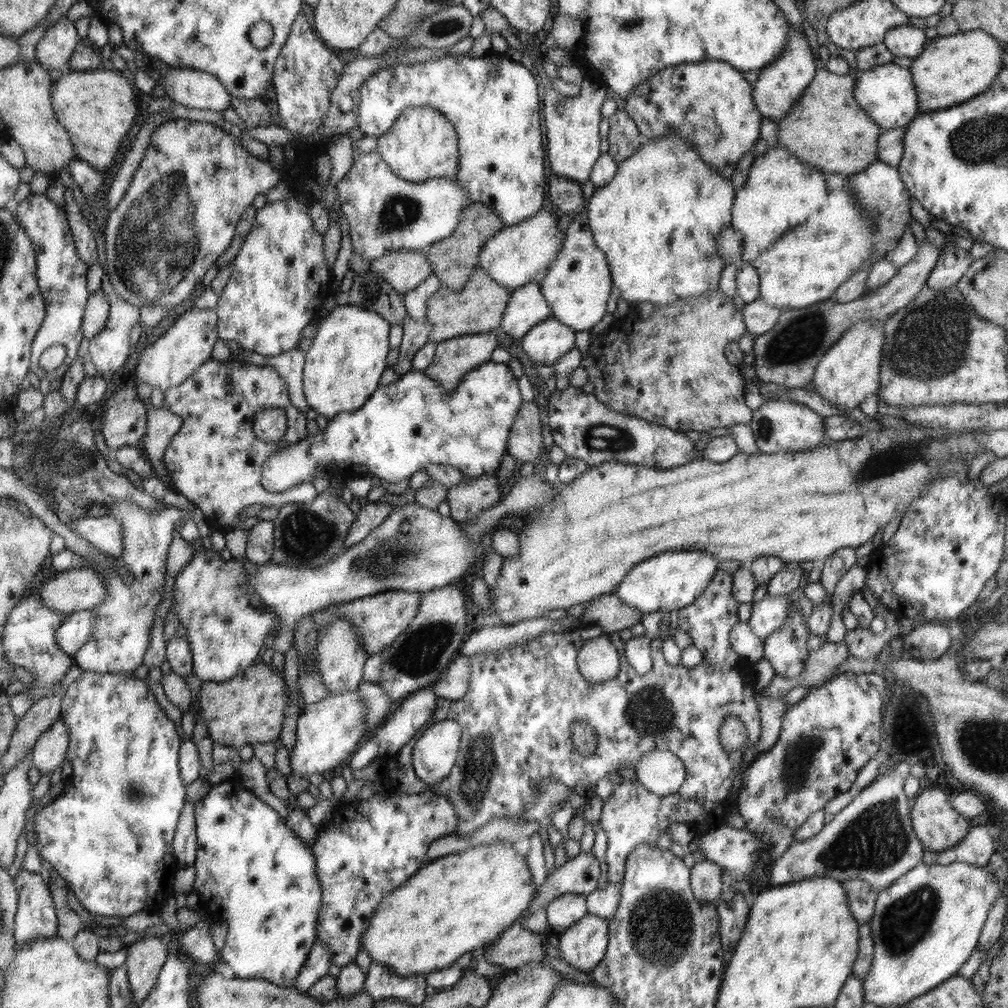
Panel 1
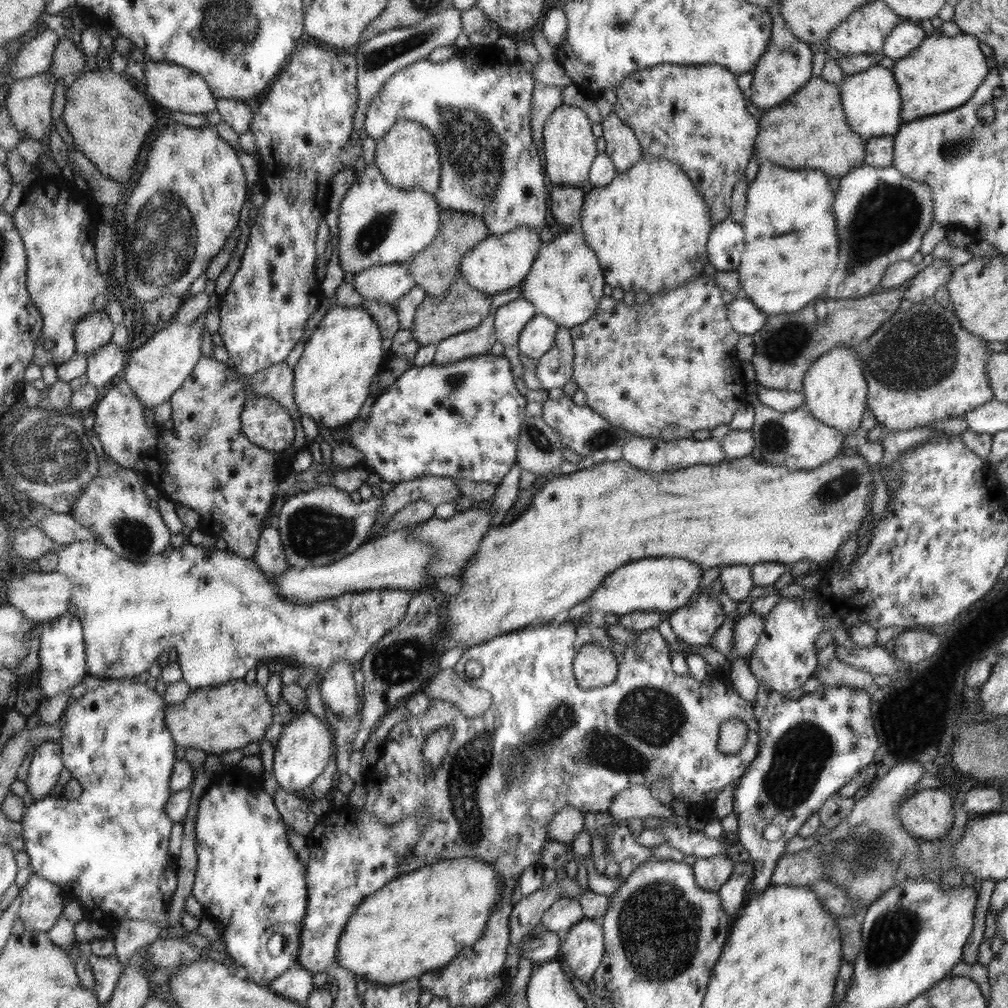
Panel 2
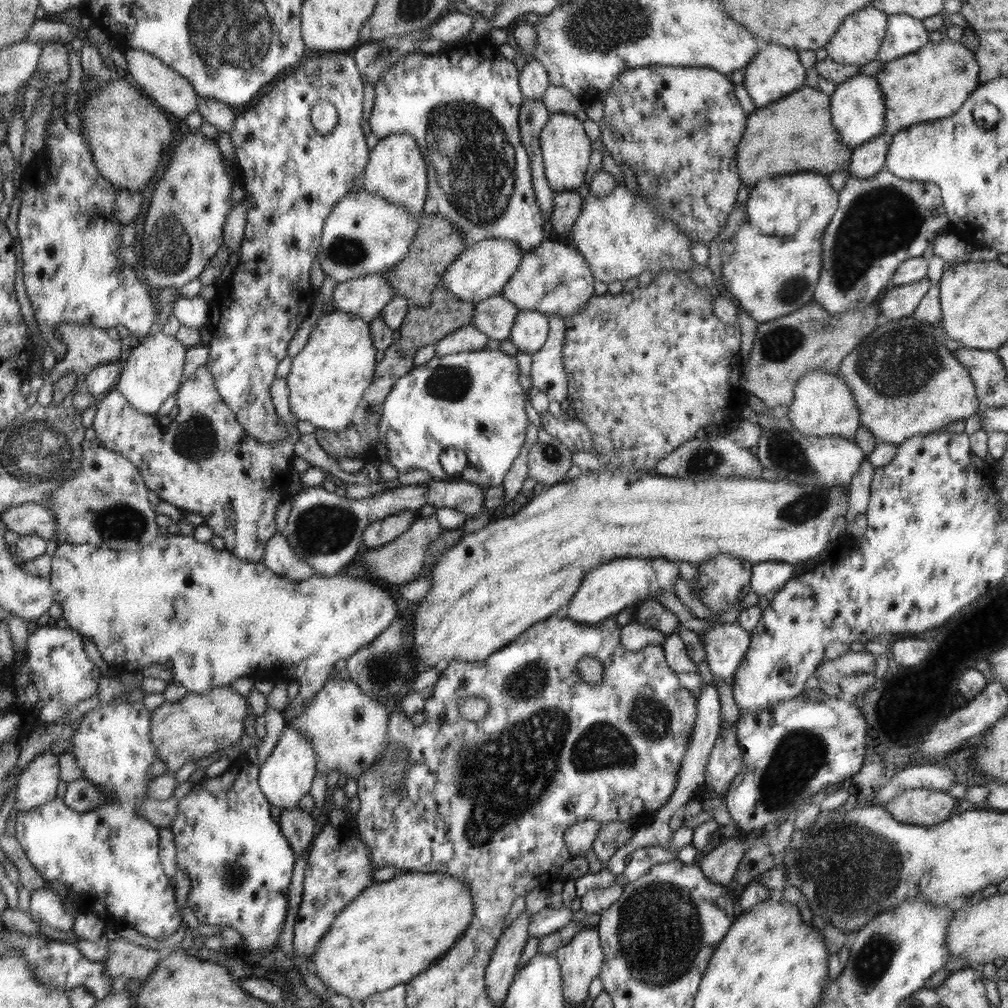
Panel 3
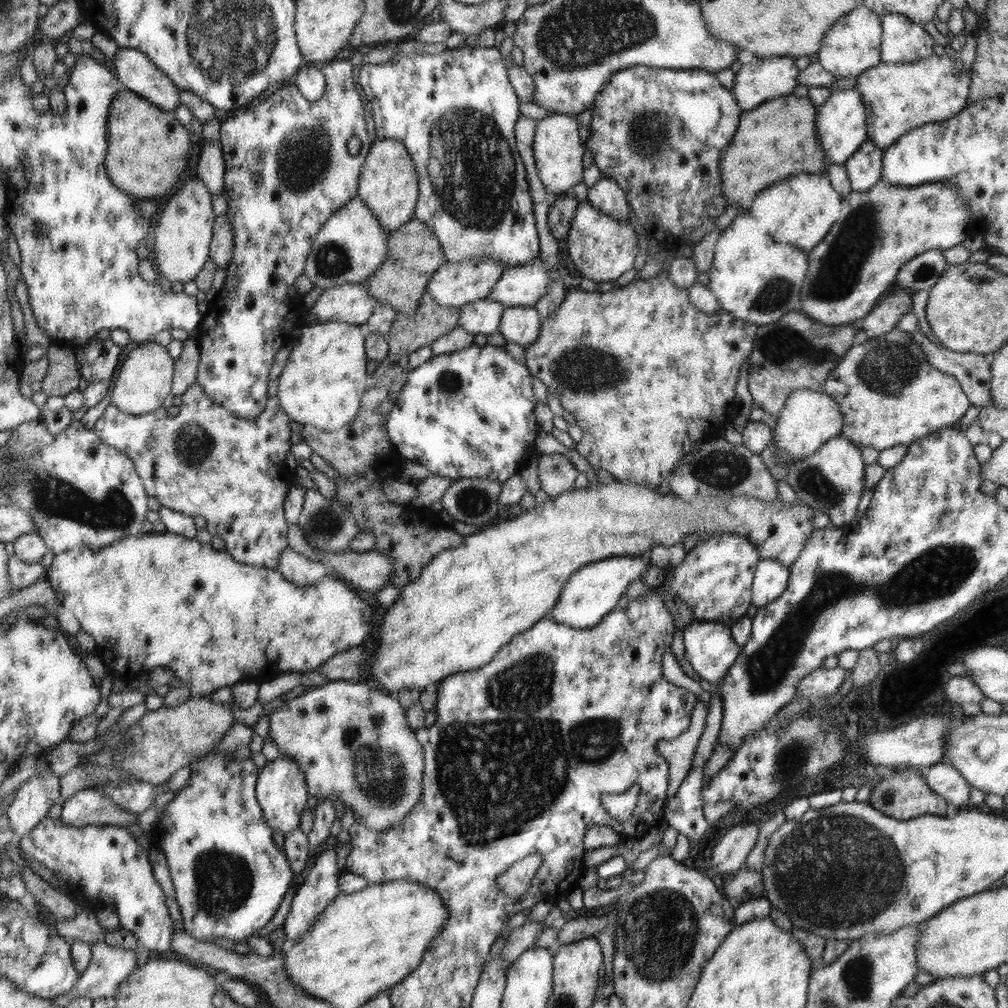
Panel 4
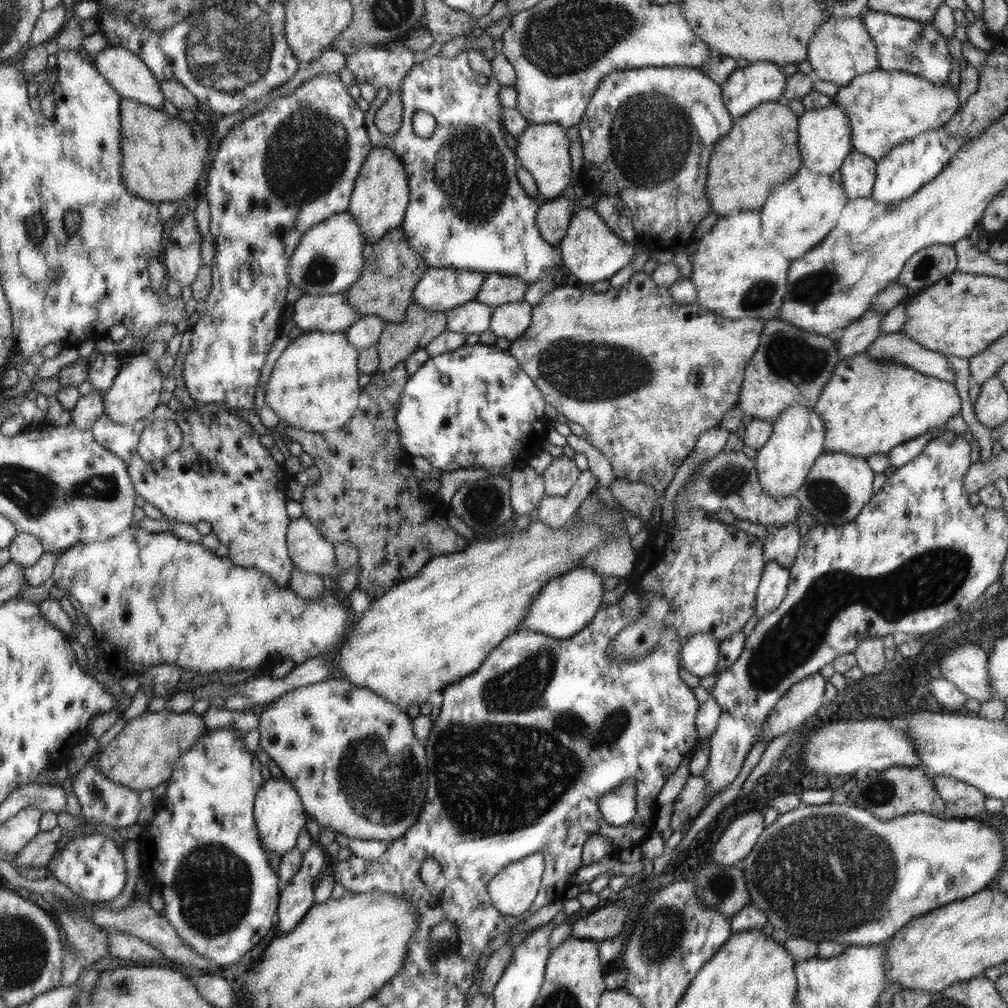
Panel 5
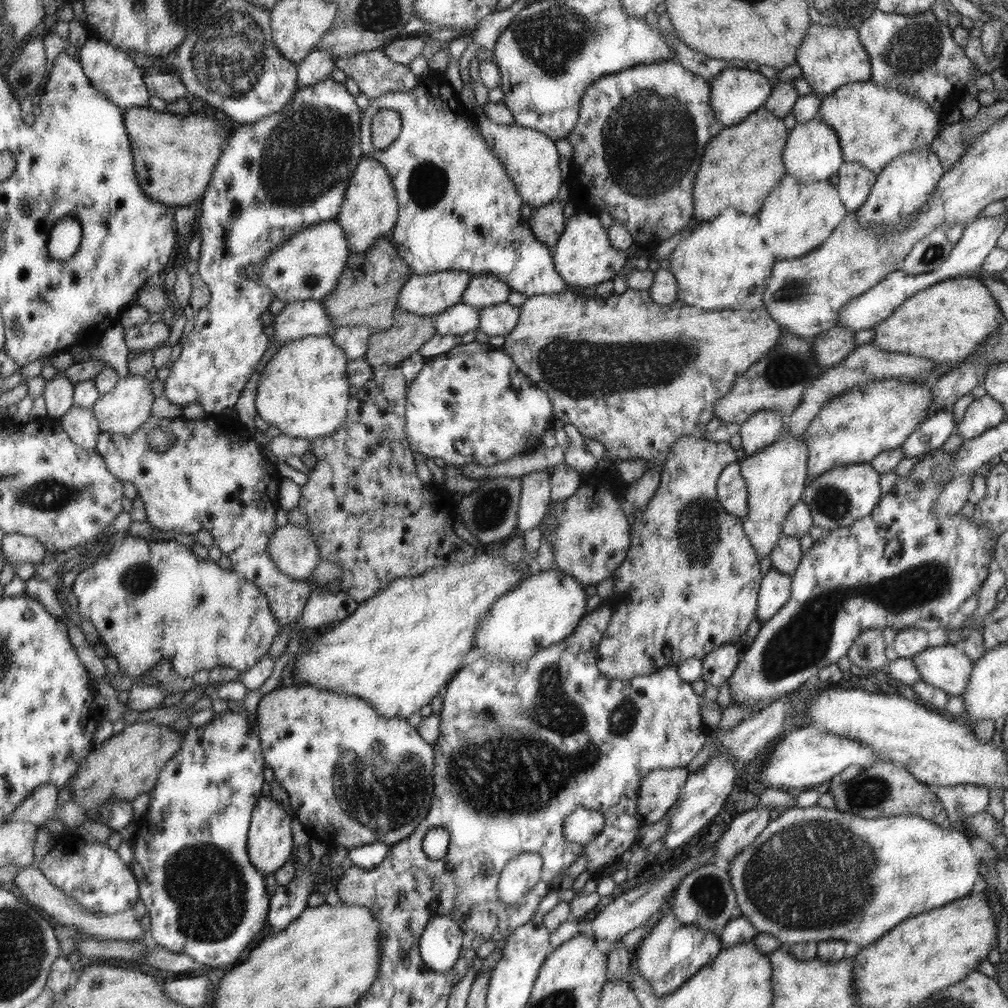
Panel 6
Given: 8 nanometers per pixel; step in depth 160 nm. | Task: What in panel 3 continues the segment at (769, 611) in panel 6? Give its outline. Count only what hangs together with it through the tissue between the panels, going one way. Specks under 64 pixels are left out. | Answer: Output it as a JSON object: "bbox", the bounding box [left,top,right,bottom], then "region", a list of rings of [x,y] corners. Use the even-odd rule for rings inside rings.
{"bbox":[752,562,795,596],"region":[[[759,562],[752,573],[752,592],[766,596],[782,588],[792,578],[795,565],[781,562]]]}

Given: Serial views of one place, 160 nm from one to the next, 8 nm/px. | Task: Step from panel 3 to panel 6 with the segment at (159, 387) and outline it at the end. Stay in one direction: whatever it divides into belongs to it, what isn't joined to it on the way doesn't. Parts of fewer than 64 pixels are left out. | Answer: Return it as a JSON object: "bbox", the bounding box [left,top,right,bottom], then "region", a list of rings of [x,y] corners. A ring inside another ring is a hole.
{"bbox":[92,376,154,435],"region":[[[125,376],[120,378],[117,385],[93,404],[92,412],[95,414],[101,432],[112,434],[131,435],[136,432],[148,418],[150,418],[150,408],[154,402],[154,394],[150,388],[150,382],[142,376]]]}

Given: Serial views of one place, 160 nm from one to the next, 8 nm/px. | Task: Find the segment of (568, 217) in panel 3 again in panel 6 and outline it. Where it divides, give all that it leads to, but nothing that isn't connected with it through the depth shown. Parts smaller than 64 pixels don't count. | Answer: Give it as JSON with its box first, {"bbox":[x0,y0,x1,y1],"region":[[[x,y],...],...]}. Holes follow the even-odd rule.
{"bbox":[529,200,566,248],"region":[[[558,200],[538,207],[532,211],[529,220],[536,239],[547,244],[548,248],[554,248],[566,226],[564,203]]]}

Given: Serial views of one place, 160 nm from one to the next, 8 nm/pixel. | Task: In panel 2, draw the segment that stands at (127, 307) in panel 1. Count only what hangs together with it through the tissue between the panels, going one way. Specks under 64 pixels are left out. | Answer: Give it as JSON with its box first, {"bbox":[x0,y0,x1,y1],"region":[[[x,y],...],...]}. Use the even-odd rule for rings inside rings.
{"bbox":[84,341,127,388],"region":[[[112,341],[90,354],[87,363],[84,378],[96,388],[104,388],[114,376],[118,376],[125,369],[124,366],[127,366],[124,352]]]}

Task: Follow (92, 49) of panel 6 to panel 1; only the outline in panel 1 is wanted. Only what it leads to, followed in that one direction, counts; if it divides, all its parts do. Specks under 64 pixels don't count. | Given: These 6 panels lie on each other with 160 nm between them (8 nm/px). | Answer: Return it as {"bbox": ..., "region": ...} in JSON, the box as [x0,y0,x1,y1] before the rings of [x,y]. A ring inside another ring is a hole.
{"bbox":[158,68,231,112],"region":[[[172,68],[158,81],[165,92],[164,97],[172,104],[216,112],[231,106],[230,91],[214,74],[192,68]]]}

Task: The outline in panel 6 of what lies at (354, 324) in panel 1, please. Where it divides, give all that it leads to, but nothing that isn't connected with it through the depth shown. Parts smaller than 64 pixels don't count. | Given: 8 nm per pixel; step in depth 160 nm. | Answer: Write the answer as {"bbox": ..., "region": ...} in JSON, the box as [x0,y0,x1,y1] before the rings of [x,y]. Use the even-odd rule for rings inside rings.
{"bbox":[256,335,348,439],"region":[[[330,335],[305,337],[282,346],[266,363],[256,388],[257,415],[284,435],[315,439],[334,434],[346,418],[348,396],[346,352]]]}

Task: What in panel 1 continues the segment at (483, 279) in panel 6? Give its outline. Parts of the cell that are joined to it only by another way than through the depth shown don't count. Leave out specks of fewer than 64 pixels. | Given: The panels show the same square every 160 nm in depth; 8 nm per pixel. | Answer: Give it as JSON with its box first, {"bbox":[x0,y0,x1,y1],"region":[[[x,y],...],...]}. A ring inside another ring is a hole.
{"bbox":[541,213,612,331],"region":[[[584,213],[570,222],[566,236],[556,262],[552,262],[546,278],[542,280],[541,295],[550,305],[552,317],[556,320],[572,327],[572,330],[590,331],[606,314],[606,302],[612,290],[611,266],[607,255],[599,250]]]}

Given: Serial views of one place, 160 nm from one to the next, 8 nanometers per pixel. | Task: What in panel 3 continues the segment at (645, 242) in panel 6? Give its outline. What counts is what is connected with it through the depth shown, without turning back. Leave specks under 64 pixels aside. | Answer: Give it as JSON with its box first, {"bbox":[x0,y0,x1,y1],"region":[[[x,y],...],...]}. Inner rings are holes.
{"bbox":[599,66,747,244],"region":[[[686,66],[640,67],[639,69],[628,69],[620,74],[618,80],[604,94],[601,94],[599,99],[603,114],[599,122],[601,130],[599,138],[617,165],[623,162],[623,164],[627,164],[632,169],[634,176],[636,176],[639,192],[647,194],[648,199],[652,199],[652,203],[656,203],[660,211],[664,211],[664,217],[676,222],[678,227],[680,227],[680,231],[684,231],[690,239],[699,243],[709,244],[719,237],[722,227],[728,220],[730,210],[734,210],[734,206],[736,206],[736,194],[740,190],[741,177],[736,158],[738,156],[738,146],[743,138],[747,124],[746,112],[742,110],[742,106],[738,104],[738,100],[734,96],[734,84],[726,76],[722,76],[720,71],[712,68]]]}

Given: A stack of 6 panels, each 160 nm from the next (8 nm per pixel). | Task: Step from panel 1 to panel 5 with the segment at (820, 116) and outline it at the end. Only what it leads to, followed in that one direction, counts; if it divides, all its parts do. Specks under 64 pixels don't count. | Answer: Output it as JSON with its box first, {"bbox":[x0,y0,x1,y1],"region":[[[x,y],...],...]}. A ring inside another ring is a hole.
{"bbox":[706,101,803,218],"region":[[[779,101],[765,102],[743,117],[735,117],[731,132],[715,145],[708,166],[706,194],[711,200],[713,214],[720,218],[732,210],[763,210],[772,188],[803,167],[798,123],[799,118],[792,109]]]}

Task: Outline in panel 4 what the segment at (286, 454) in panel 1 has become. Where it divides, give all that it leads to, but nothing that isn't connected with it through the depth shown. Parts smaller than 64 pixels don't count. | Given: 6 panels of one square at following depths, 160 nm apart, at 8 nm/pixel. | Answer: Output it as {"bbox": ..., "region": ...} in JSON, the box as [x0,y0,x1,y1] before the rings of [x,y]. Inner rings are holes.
{"bbox":[388,343,538,484],"region":[[[486,343],[484,346],[470,346],[469,348],[456,351],[455,353],[434,355],[428,362],[410,370],[406,384],[399,390],[399,396],[395,400],[395,405],[388,413],[388,434],[391,435],[392,442],[395,443],[396,450],[400,451],[404,458],[416,460],[423,464],[432,474],[444,476],[450,480],[458,481],[462,478],[486,478],[502,484],[518,470],[520,460],[524,458],[524,452],[528,446],[534,444],[534,438],[538,436],[538,422],[534,418],[534,406],[536,406],[536,396],[532,392],[532,378],[530,378],[528,367],[522,362],[516,362],[506,349],[491,346]]]}

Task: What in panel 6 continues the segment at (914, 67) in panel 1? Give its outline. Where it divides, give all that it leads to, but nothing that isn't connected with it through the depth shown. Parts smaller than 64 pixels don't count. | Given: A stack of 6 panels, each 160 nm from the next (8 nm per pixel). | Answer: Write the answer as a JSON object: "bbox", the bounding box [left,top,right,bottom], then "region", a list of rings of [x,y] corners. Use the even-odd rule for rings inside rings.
{"bbox":[817,80,942,174],"region":[[[871,80],[853,82],[823,96],[817,116],[823,118],[823,121],[836,133],[843,162],[859,162],[860,165],[876,174],[897,156],[929,146],[937,137],[938,123],[942,122],[935,110],[917,96],[910,96],[903,90],[875,84]]]}

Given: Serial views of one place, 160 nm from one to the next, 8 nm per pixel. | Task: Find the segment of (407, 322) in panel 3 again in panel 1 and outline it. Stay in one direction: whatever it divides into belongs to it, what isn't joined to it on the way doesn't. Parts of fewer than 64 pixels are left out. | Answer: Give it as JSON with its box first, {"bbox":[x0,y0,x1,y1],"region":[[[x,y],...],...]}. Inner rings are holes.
{"bbox":[425,267,510,344],"region":[[[479,267],[475,268],[471,274],[471,280],[462,290],[438,289],[427,300],[425,320],[431,322],[432,325],[432,332],[428,339],[438,344],[455,337],[490,334],[499,330],[504,312],[510,302],[510,294],[507,290],[507,287],[496,283],[496,280],[488,275],[488,271]]]}

